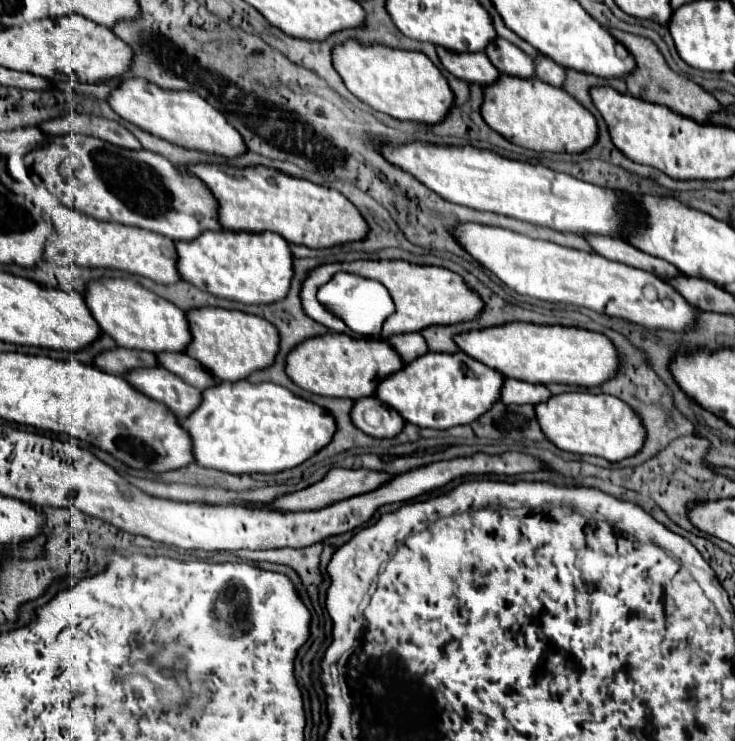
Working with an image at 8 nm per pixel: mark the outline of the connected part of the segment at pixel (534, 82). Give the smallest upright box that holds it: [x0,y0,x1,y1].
[482,75,598,153]

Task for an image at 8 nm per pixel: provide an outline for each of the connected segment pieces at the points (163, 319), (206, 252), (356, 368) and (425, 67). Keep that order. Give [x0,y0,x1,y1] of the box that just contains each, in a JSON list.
[[86,279,192,353],[178,231,294,305],[286,333,404,401],[334,41,454,125]]

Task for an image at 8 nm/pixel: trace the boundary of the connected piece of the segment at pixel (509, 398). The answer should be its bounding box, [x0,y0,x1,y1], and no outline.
[500,379,552,405]

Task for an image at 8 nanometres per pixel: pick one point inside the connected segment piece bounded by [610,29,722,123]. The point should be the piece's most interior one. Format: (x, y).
(653, 81)

